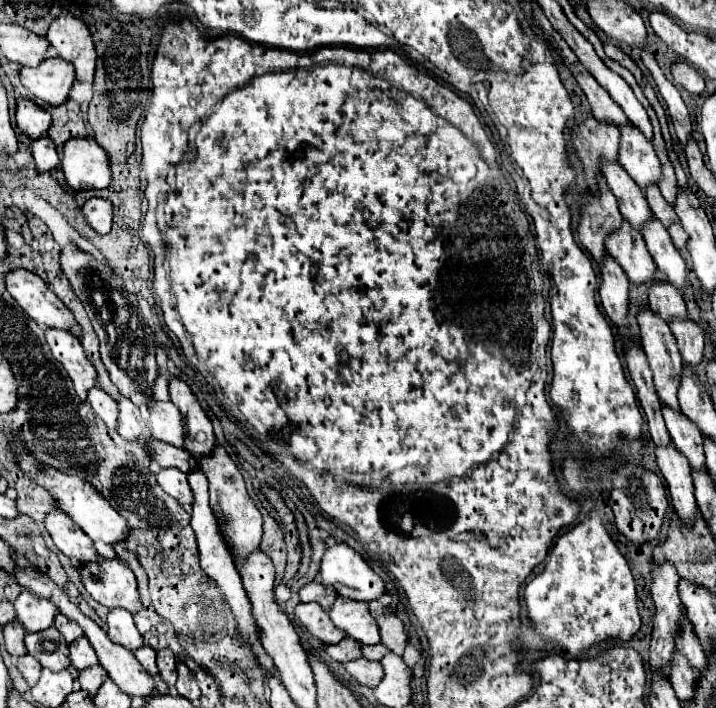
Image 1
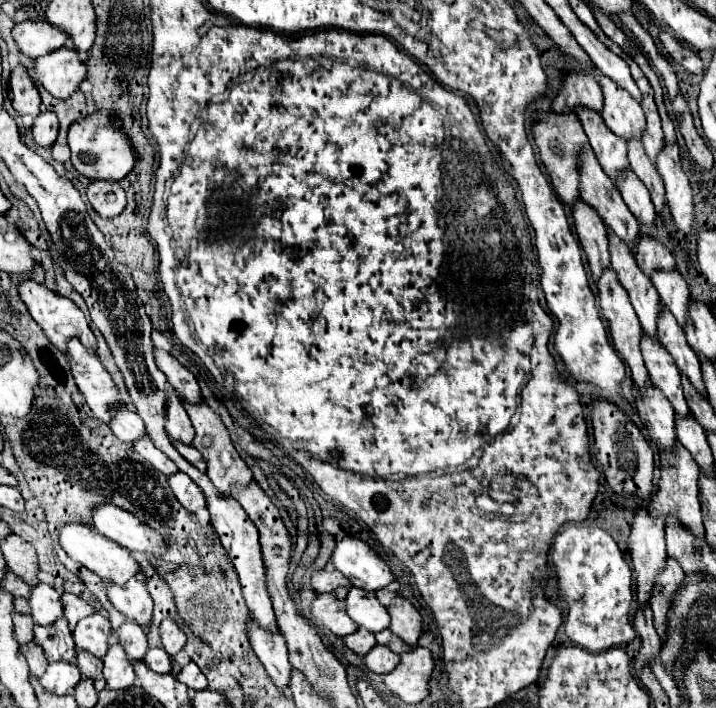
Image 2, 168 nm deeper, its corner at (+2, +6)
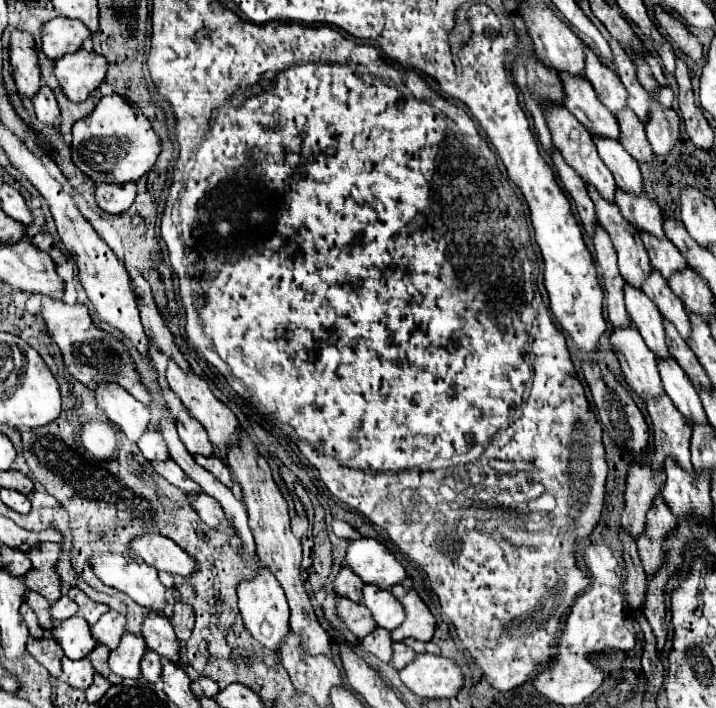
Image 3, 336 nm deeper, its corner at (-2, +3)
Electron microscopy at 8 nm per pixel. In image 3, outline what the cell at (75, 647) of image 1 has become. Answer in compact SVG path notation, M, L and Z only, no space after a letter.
M109 610L99 618L99 622L91 628L91 632L99 644L105 644L113 650L113 648L117 648L121 636L125 632L125 616L117 610Z

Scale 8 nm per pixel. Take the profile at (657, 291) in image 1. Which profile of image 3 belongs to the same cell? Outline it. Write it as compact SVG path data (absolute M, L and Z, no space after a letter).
M617 190L615 202L621 208L621 214L639 230L645 230L653 236L663 238L663 218L661 218L661 208L655 200L651 200L647 194L629 194L625 190Z

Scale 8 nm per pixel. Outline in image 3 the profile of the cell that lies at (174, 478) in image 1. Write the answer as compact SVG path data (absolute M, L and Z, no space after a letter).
M205 492L191 494L191 498L193 498L191 506L197 510L197 514L207 526L219 526L219 524L229 526L229 518L225 518L225 512L221 510L221 504L215 502L215 498L209 498Z

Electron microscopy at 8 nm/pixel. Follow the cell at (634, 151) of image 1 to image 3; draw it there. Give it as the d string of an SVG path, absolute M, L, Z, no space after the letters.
M585 46L585 76L593 84L599 100L613 114L627 106L627 92L617 78L617 72L613 68L607 68L589 46Z

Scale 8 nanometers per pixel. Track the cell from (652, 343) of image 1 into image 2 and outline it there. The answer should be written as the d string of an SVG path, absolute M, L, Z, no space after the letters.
M609 231L609 251L611 251L611 269L617 273L619 283L627 289L631 305L641 321L645 335L657 341L657 321L661 317L661 299L649 279L641 273L635 263L633 251L621 243Z

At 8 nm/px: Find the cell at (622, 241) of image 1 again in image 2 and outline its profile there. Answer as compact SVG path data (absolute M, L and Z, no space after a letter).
M585 151L581 157L581 197L589 203L603 223L629 247L633 247L639 239L639 223L633 213L625 207L621 193L615 183L601 171L593 151Z

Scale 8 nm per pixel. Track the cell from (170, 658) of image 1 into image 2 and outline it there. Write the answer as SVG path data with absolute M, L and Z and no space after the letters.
M167 617L167 619L161 623L159 631L161 631L161 643L163 643L163 649L165 649L171 657L177 655L177 653L183 649L185 641L187 641L185 633L177 627L177 623L175 623L171 617Z

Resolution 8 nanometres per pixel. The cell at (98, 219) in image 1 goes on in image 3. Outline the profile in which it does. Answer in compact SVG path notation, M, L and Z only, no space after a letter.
M125 182L125 184L99 184L95 198L97 204L109 212L109 214L121 214L125 212L137 196L137 186L135 182Z

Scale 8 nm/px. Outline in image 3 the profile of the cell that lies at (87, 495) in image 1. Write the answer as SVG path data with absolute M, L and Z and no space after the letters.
M143 534L135 538L131 542L131 554L141 558L155 570L163 570L183 578L189 578L199 570L195 560L183 548L161 534Z

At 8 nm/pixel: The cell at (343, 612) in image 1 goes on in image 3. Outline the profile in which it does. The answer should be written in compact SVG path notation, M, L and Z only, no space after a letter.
M365 584L363 586L363 604L371 610L377 626L385 630L395 630L405 620L405 610L397 598L393 598L391 590L381 590L379 586Z

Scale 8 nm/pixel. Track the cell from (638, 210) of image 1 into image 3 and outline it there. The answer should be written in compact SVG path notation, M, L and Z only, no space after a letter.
M559 74L565 94L565 108L581 122L591 134L619 138L619 124L615 116L601 104L591 82L587 78L573 78L571 74Z

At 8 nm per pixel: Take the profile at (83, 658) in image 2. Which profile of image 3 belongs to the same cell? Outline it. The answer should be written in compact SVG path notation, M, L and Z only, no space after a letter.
M101 644L97 646L97 650L93 650L93 652L89 654L89 660L91 660L95 672L99 672L101 676L105 676L111 684L121 684L121 678L109 670L107 658L109 658L109 648L107 648L107 646L101 646Z

